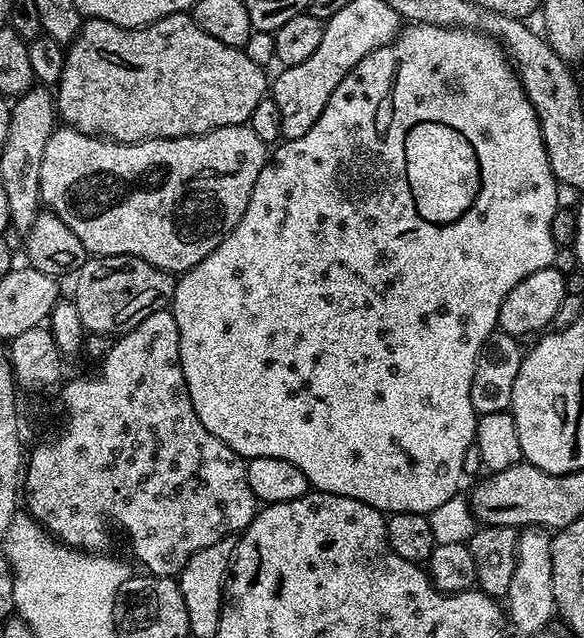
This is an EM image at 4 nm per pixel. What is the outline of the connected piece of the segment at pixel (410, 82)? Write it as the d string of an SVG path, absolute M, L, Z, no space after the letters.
M410 23L410 24L407 24L407 25L406 25L406 26L405 26L405 28L403 28L403 29L402 29L402 30L401 30L401 32L399 32L399 34L398 34L398 36L397 36L397 37L395 37L395 38L394 38L394 40L393 40L393 41L390 41L390 42L388 42L388 44L387 44L387 45L382 45L382 46L381 46L381 47L379 47L379 49L376 49L376 50L374 50L374 51L372 51L372 52L371 52L371 53L370 53L370 54L368 54L368 56L367 56L367 57L365 57L365 58L364 58L364 59L360 59L360 63L356 63L356 67L352 67L352 71L348 71L348 75L344 75L344 79L340 79L340 87L336 87L336 91L332 91L332 99L328 99L328 107L324 107L324 111L320 111L320 119L316 119L316 123L312 123L312 127L308 127L308 131L307 131L307 132L306 132L306 133L305 133L305 135L300 135L300 139L292 139L292 140L291 140L291 141L288 141L288 140L283 140L283 141L282 141L282 142L281 142L281 144L279 144L279 145L278 145L278 146L277 146L277 148L278 148L278 147L279 147L279 149L278 149L278 150L276 150L276 151L275 151L275 153L274 153L274 150L273 150L273 153L272 153L272 156L271 156L271 157L270 157L270 158L269 158L269 160L267 160L267 162L266 162L266 166L265 166L265 167L264 167L264 168L263 168L263 169L262 169L262 170L261 170L261 171L260 171L260 175L259 175L259 176L258 176L258 178L257 178L257 179L256 179L256 183L255 183L255 184L254 184L254 186L253 186L253 187L252 187L252 195L251 195L251 196L250 196L250 198L249 198L249 199L248 199L248 207L247 207L247 208L246 208L246 210L245 210L245 211L244 211L244 215L243 215L243 216L242 216L242 218L241 218L241 219L240 219L240 223L236 223L236 227L235 227L235 228L234 228L234 229L233 229L233 231L232 231L232 232L231 232L231 233L230 233L230 234L229 234L229 235L228 235L228 236L226 236L226 237L225 237L225 238L224 238L224 240L223 240L223 241L221 241L221 242L220 242L220 244L219 244L219 245L218 245L218 246L217 246L217 247L216 247L216 251L212 251L212 252L211 252L211 253L209 253L209 254L208 254L208 255L207 255L207 256L206 256L206 257L205 257L205 258L204 258L204 259L200 259L200 263L196 263L196 264L195 264L195 265L193 265L193 267L192 267L192 268L191 268L191 269L187 269L187 270L186 270L186 272L185 272L185 273L183 273L183 274L181 274L181 276L179 276L179 277L178 277L178 278L177 278L177 281L176 281L176 284L175 284L175 286L174 286L174 300L173 300L173 302L172 302L172 312L173 312L173 315L174 315L174 318L175 318L175 319L176 319L176 327L177 327L177 328L178 328L178 330L179 330L179 331L180 331L180 363L181 363L181 364L182 364L182 370L183 370L183 371L184 371L184 379L185 379L185 380L186 380L186 386L187 386L187 387L188 387L188 395L189 395L189 396L190 396L190 398L191 398L191 399L192 399L192 407L196 407L196 415L197 415L197 416L198 416L198 418L199 418L199 419L200 419L200 423L204 423L204 427L208 427L208 431L212 431L212 435L216 435L216 439L220 439L220 440L221 440L221 441L223 441L223 442L224 442L224 444L225 444L225 445L227 445L227 446L228 446L228 447L232 447L232 451L236 451L236 452L237 452L237 453L239 453L239 455L241 455L241 456L242 456L242 458L244 458L244 459L249 459L249 458L251 458L251 457L275 457L275 458L276 458L276 459L288 459L288 463L292 463L292 464L293 464L293 465L295 465L295 466L296 466L296 467L300 467L300 468L301 468L301 469L302 469L302 470L303 470L303 471L304 471L304 475L305 475L305 476L306 476L306 477L307 477L307 478L309 478L309 480L310 480L310 484L311 484L311 486L313 486L313 488L314 488L314 489L315 489L315 490L317 490L317 492L320 492L320 493L335 493L335 494L336 494L336 495L344 495L344 496L345 496L345 497L348 497L348 498L350 498L350 499L356 499L356 500L357 500L357 501L359 501L359 502L360 502L360 503L368 503L368 504L369 504L369 505L371 505L371 506L372 506L372 507L373 507L373 508L374 508L374 509L379 509L379 510L380 510L380 511L381 511L381 513L383 513L383 515L389 515L389 514L392 514L392 513L424 513L424 514L427 514L427 515L429 515L429 514L430 514L430 513L431 513L431 512L432 512L432 511L435 511L435 509L436 509L436 507L440 507L440 505L441 505L441 504L442 504L442 503L446 503L446 502L447 502L447 501L448 501L448 500L452 500L452 498L454 498L454 497L457 497L457 496L459 496L459 493L460 493L460 489L458 489L458 484L460 484L460 483L461 483L461 481L462 481L462 468L464 468L464 467L465 467L465 465L466 465L466 452L468 452L468 451L469 451L469 452L471 452L471 449L472 449L472 446L473 446L473 443L474 443L474 432L475 432L475 431L476 431L476 427L477 427L477 426L478 426L478 419L479 419L479 414L477 414L477 413L475 413L475 411L474 411L474 408L473 408L473 407L472 407L472 395L471 395L471 394L470 394L470 388L471 388L471 387L472 387L472 375L473 375L473 374L474 374L474 372L475 372L475 371L476 371L476 363L477 363L477 362L478 362L478 356L479 356L479 355L480 355L480 351L481 351L481 350L482 350L482 348L483 348L483 347L484 347L484 343L485 343L485 342L486 342L486 340L487 340L487 339L488 339L488 335L489 335L489 334L490 334L490 333L493 333L493 332L495 332L495 330L497 330L497 329L498 329L498 316L499 316L499 315L500 315L500 303L501 303L501 302L502 302L502 300L503 300L503 299L504 299L504 295L508 295L508 291L512 291L512 287L516 287L516 283L520 283L520 279L528 279L528 275L532 275L532 271L540 271L540 270L541 270L541 269L548 269L548 268L551 268L551 266L553 266L553 265L554 265L554 264L555 264L555 261L554 261L554 252L556 252L556 246L555 246L555 243L554 243L554 240L553 240L553 239L552 239L552 231L551 231L551 230L550 230L550 228L551 228L551 227L552 227L552 215L556 215L556 211L557 211L557 210L558 210L558 208L559 208L559 205L558 205L558 203L557 203L557 187L558 187L558 184L559 184L559 183L558 183L558 180L556 180L556 178L555 178L555 177L554 177L554 176L553 176L553 175L552 175L552 167L551 167L551 166L550 166L550 164L549 164L549 163L548 163L548 151L547 151L547 150L546 150L546 148L545 148L545 147L544 147L544 139L543 139L543 138L542 138L542 132L541 132L541 131L540 131L540 123L539 123L539 122L538 122L538 116L537 116L537 115L536 115L536 111L535 111L535 110L534 110L534 108L533 108L533 107L532 107L532 103L531 103L531 102L530 102L530 101L529 101L529 100L528 100L528 99L527 99L527 98L526 98L526 93L525 93L525 91L523 91L523 90L522 90L522 85L521 85L521 83L519 83L519 81L518 81L518 75L517 75L517 73L515 73L515 71L514 71L514 67L513 67L513 65L511 65L511 64L510 64L510 62L509 62L509 60L508 60L508 58L507 58L507 56L506 56L506 54L505 54L505 52L504 52L504 50L503 50L503 48L502 48L502 46L501 46L501 45L499 45L499 44L498 44L498 42L497 42L497 41L495 41L495 40L494 40L494 38L492 38L492 37L487 37L487 36L486 36L486 34L485 34L485 33L479 33L479 32L477 32L477 31L475 31L475 30L472 30L472 29L445 29L445 28L444 28L444 27L440 27L440 26L439 26L439 25L421 25L421 24L419 24L419 23Z

